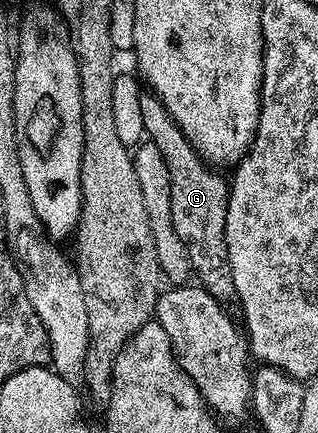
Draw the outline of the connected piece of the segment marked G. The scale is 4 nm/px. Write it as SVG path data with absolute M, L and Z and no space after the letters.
M152 91L142 92L139 108L143 114L145 137L153 140L155 148L161 152L165 160L165 169L169 172L169 221L173 224L173 233L185 244L185 253L189 256L189 265L197 272L196 279L202 289L209 292L215 300L225 307L237 301L235 279L231 275L231 259L227 255L227 239L225 238L225 208L229 202L229 185L220 177L218 170L193 150L193 145L183 135L183 131L171 119L171 115L163 107L163 103Z

